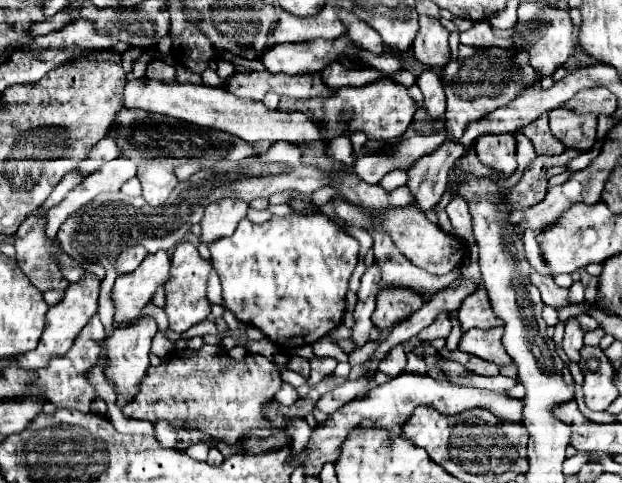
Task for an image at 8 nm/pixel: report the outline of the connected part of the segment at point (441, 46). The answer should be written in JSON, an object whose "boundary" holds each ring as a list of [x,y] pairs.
{"boundary":[[[419,16],[419,26],[419,34],[413,42],[415,60],[431,68],[443,68],[451,60],[449,30],[429,16]]]}

